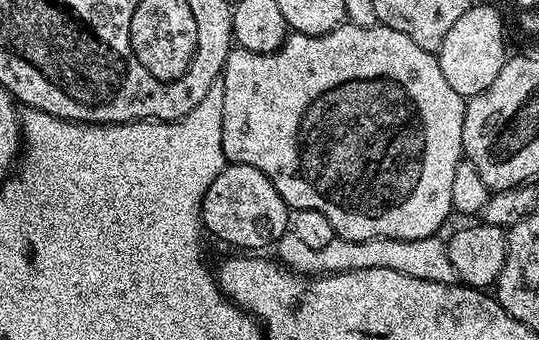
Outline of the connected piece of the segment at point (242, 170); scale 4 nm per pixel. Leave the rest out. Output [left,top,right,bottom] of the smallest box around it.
[201,163,291,250]

